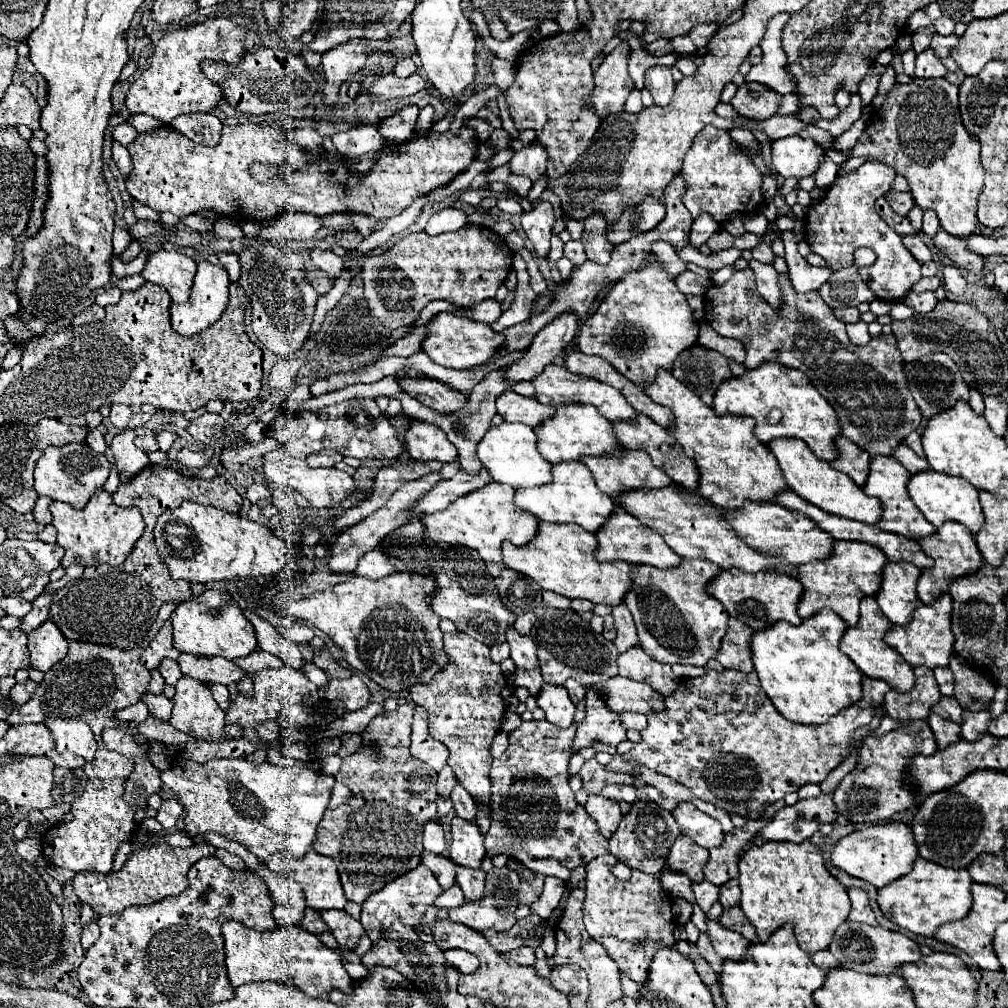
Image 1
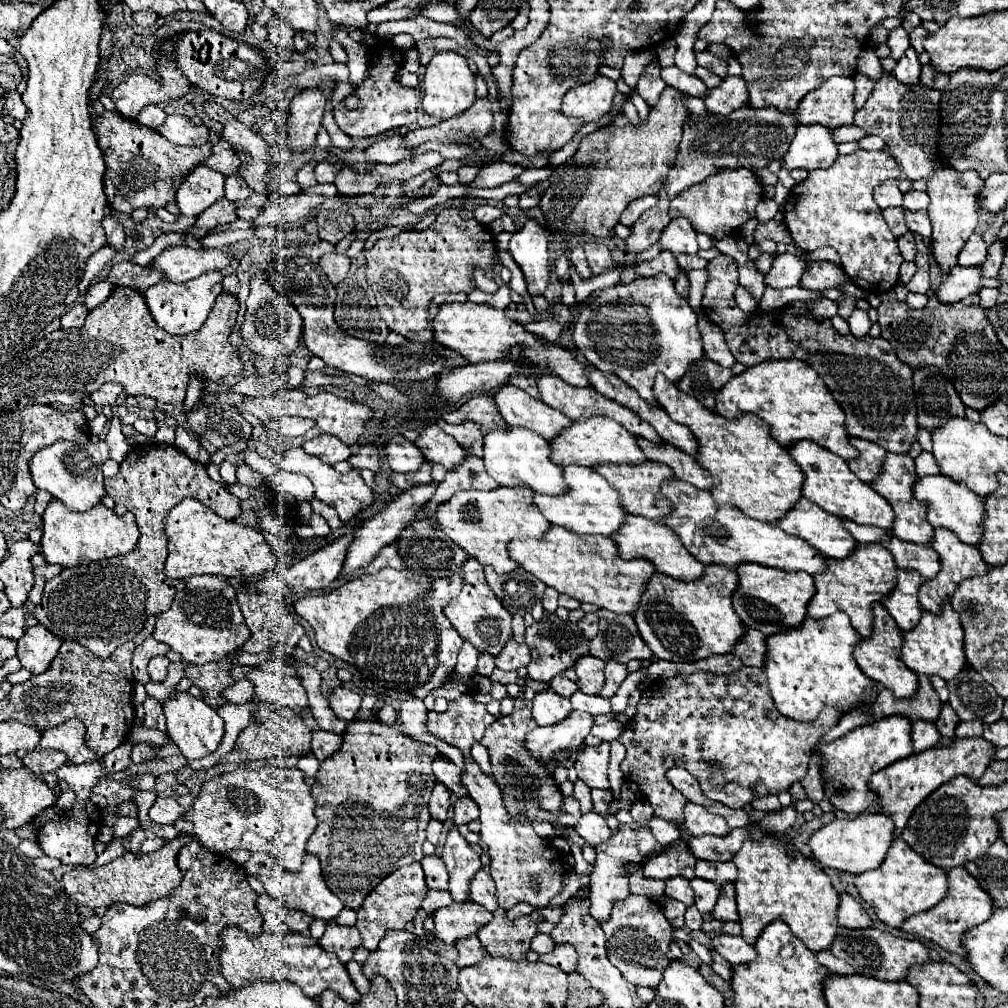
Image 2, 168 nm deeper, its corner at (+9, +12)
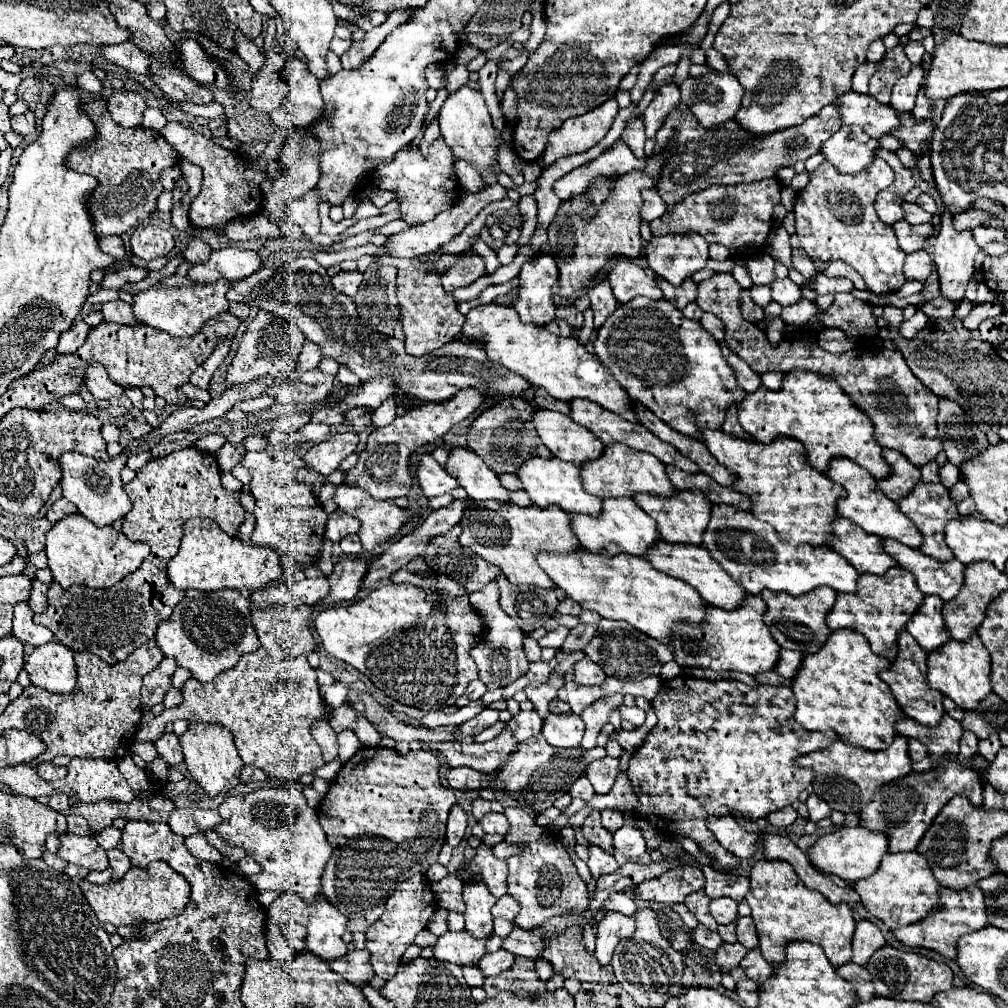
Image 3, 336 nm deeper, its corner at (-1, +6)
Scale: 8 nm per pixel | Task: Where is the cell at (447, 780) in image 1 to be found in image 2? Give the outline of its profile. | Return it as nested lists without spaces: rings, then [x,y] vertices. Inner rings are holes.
[[[436,782],[434,790],[432,790],[432,796],[430,796],[430,802],[428,802],[430,814],[444,822],[448,806],[450,806],[450,790],[442,782]]]

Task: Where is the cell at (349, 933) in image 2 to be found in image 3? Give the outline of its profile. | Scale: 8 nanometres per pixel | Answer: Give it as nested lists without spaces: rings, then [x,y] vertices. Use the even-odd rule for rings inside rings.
[[[352,950],[342,960],[334,960],[328,966],[338,972],[346,982],[354,986],[366,986],[374,980],[374,970],[370,966],[370,954],[366,950]]]

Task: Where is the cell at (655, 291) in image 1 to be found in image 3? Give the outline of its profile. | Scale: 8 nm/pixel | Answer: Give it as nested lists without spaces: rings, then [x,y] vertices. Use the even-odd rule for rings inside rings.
[[[636,298],[630,304],[620,306],[598,330],[594,350],[602,364],[610,368],[612,376],[626,388],[626,392],[634,400],[638,400],[644,408],[654,412],[676,432],[696,440],[702,440],[704,428],[720,430],[728,406],[738,404],[746,396],[746,392],[736,382],[732,366],[722,356],[720,344],[702,328],[700,322],[684,318],[682,312],[666,300]]]

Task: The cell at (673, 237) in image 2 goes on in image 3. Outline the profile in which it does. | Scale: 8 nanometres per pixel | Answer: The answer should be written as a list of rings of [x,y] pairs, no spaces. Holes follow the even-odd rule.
[[[652,236],[644,248],[648,268],[666,282],[680,286],[694,272],[706,268],[708,244],[700,236]]]

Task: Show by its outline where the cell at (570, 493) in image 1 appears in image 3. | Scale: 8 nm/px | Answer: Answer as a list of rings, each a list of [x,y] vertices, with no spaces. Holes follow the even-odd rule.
[[[610,498],[604,500],[602,516],[572,516],[572,528],[578,536],[584,550],[590,552],[606,552],[610,556],[616,554],[632,554],[632,556],[646,556],[646,552],[660,540],[660,532],[656,522],[640,510],[640,506],[632,498]]]

